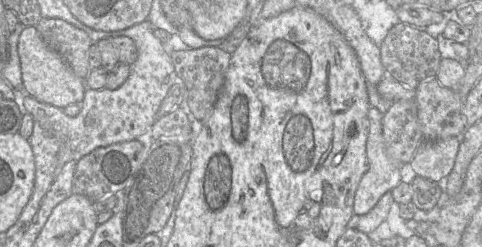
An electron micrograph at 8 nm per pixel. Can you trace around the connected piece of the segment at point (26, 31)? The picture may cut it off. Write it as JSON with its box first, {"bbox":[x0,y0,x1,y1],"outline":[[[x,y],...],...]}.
{"bbox":[18,26,87,109],"outline":[[[36,26],[24,28],[18,41],[23,90],[41,103],[60,109],[83,101],[87,90],[85,82],[77,76],[69,64],[42,38]]]}

